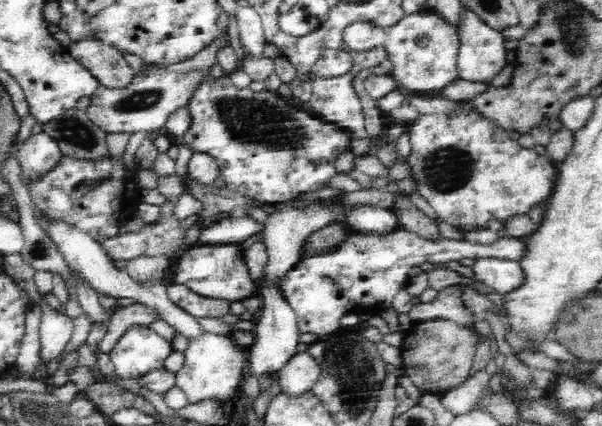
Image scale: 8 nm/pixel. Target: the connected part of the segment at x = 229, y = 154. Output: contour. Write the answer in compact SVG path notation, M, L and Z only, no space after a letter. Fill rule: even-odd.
M221 76L219 80L204 78L195 88L187 106L192 117L189 130L183 134L182 144L187 144L193 152L207 153L218 162L218 172L229 190L262 203L286 203L309 192L325 188L325 184L337 174L335 160L341 152L350 148L352 133L327 123L313 113L301 112L291 108L283 97L267 89L260 92L245 87L239 89Z

